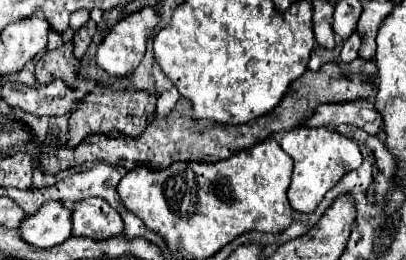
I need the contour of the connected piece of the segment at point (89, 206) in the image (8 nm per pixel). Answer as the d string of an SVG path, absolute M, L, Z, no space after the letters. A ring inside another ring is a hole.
M83 199L73 207L73 235L91 239L109 239L121 235L123 219L105 199Z

